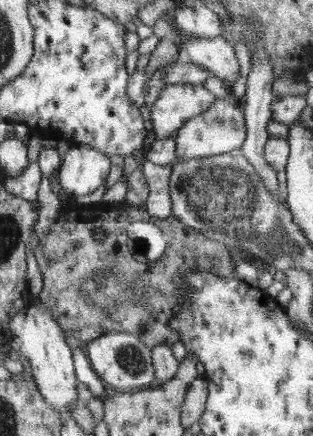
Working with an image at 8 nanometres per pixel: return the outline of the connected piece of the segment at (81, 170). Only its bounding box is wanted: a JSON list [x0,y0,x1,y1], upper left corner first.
[59,145,112,197]

